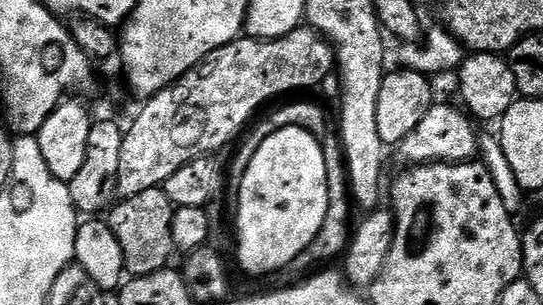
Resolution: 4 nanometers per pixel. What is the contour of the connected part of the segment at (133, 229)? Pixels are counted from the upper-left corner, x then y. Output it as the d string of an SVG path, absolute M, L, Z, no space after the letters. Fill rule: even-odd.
M159 188L121 199L109 211L108 221L116 240L120 240L120 252L124 252L127 275L135 278L148 276L171 265L170 257L176 254L176 247L172 240L172 220L175 209L172 200L168 200L165 189Z

